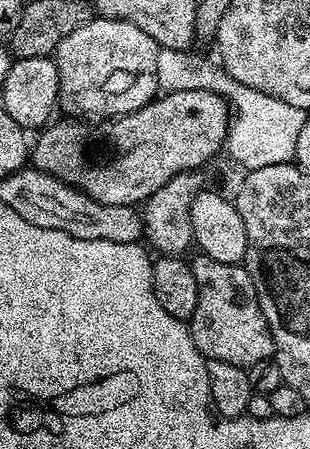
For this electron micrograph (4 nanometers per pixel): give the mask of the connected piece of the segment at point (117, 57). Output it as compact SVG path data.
M96 16L89 20L84 26L80 26L74 30L72 34L68 34L68 38L64 38L64 42L60 42L60 46L55 50L52 57L54 65L58 68L58 102L63 112L67 117L78 118L83 114L90 114L86 112L95 112L95 117L109 118L111 116L123 116L129 112L135 112L149 104L151 100L159 95L160 89L158 86L158 79L156 78L156 58L159 54L159 47L156 42L152 42L152 38L148 38L148 34L144 30L140 30L138 26L132 25L127 20L118 19L104 19Z

